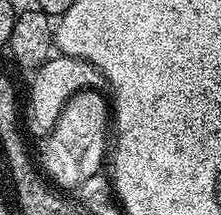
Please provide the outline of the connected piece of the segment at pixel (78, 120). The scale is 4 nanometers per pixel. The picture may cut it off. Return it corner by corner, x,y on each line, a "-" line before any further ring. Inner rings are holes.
90,88
73,94
65,102
56,125
41,142
41,168
46,175
48,173
52,177
56,183
54,185
61,190
74,191
82,182
101,172
103,168
101,165
106,151
110,105
100,92
97,88

